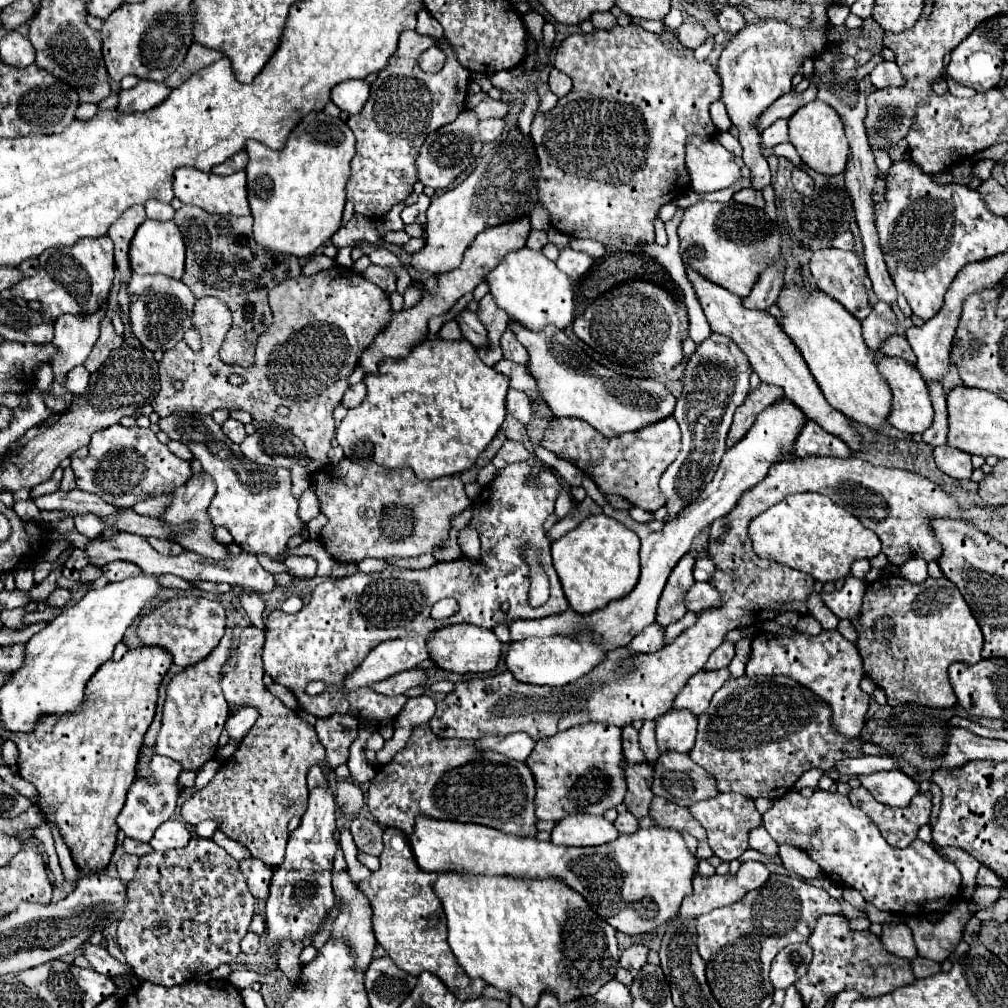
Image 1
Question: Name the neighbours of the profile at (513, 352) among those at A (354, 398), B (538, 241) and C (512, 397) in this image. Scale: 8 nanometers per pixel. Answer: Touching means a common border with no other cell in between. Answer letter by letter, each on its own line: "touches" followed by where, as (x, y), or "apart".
A: apart
B: apart
C: apart

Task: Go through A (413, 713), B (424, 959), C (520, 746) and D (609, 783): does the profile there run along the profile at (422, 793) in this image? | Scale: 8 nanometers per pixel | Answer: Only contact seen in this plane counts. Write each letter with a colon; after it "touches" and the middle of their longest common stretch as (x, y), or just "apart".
A: touches (404, 745)
B: touches (393, 827)
C: touches (497, 752)
D: touches (534, 788)

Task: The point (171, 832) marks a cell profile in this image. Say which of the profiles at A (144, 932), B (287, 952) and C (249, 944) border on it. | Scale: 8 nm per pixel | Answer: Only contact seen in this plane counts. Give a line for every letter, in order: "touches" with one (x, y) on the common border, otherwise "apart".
A: touches (173, 848)
B: apart
C: apart

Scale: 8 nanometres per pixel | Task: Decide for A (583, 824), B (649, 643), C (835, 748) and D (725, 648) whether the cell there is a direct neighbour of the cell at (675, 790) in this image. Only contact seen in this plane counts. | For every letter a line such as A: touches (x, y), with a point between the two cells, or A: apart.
A: apart
B: apart
C: touches (704, 770)
D: apart

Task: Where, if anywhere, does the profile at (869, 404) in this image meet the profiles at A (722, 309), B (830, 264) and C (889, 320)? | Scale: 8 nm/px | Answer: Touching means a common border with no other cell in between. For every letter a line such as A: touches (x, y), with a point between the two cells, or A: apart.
A: touches (812, 373)
B: touches (838, 302)
C: touches (864, 340)

